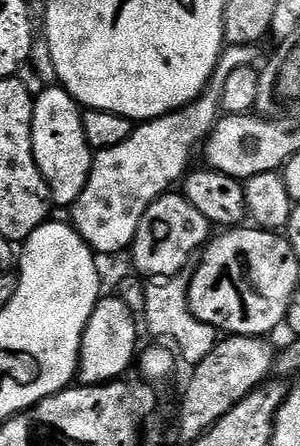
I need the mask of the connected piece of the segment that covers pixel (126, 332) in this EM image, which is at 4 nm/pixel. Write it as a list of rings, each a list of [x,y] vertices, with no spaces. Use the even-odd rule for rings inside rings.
[[[102,295],[95,310],[91,310],[91,318],[83,330],[76,379],[82,385],[111,384],[114,380],[122,379],[126,375],[124,372],[132,364],[134,367],[139,356],[137,324],[139,328],[138,317],[131,310],[131,306],[121,300],[120,295]]]

